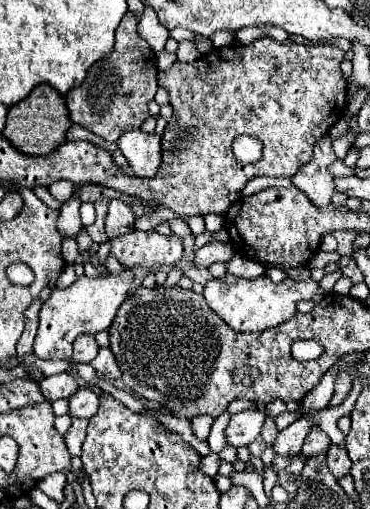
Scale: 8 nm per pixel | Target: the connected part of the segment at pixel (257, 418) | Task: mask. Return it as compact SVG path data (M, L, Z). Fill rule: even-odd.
M247 409L231 417L225 433L227 441L233 447L243 447L253 443L261 435L261 427L265 423L265 413L261 409Z

